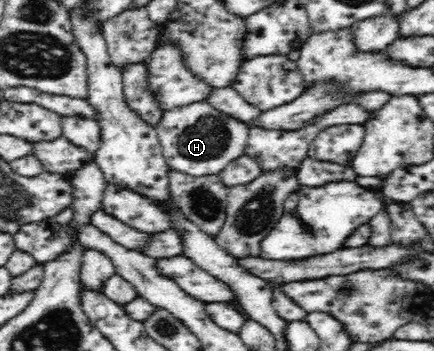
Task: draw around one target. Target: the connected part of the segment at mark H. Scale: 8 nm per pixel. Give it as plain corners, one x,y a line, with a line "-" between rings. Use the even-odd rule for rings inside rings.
194,101
163,112
156,125
158,139
169,169
189,176
218,175
249,146
250,126
215,108
210,101

